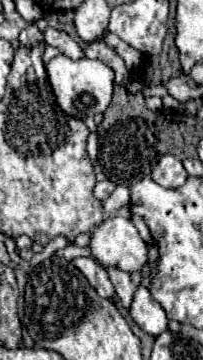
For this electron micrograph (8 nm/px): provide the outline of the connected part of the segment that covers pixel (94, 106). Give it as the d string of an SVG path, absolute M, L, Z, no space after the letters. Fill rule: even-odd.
M57 55L55 59L47 63L47 77L57 97L57 103L61 105L61 109L65 109L65 113L73 117L81 117L81 119L93 117L97 113L103 113L111 103L113 69L99 59L83 57L83 59L73 61L67 55Z

